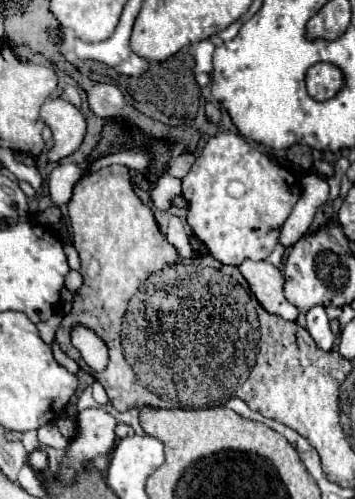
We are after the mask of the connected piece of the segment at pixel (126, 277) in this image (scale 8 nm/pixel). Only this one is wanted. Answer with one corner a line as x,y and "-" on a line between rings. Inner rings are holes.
123,165
103,167
75,185
69,201
69,221
73,229
73,245
81,259
83,285
73,297
73,309
63,317
55,333
57,345
61,347
69,343
69,333
75,323
87,325
109,345
109,365
105,371
93,373
93,377
105,387
113,407
117,411
129,411
135,405
169,407
163,405
157,395
141,387
133,371
129,371
129,365
121,355
121,319
139,285
151,274
173,265
179,259
177,251
161,235
153,211
135,195
129,171
-
137,397
141,397
141,401
135,401

